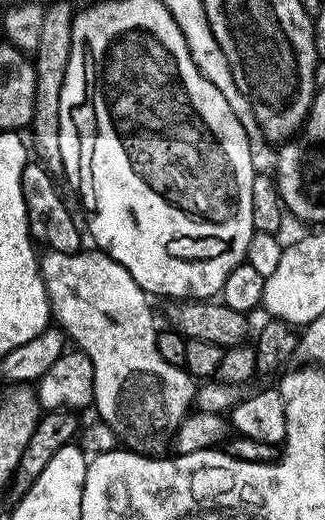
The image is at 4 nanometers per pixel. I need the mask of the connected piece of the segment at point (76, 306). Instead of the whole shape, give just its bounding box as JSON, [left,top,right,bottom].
[39,248,195,439]

